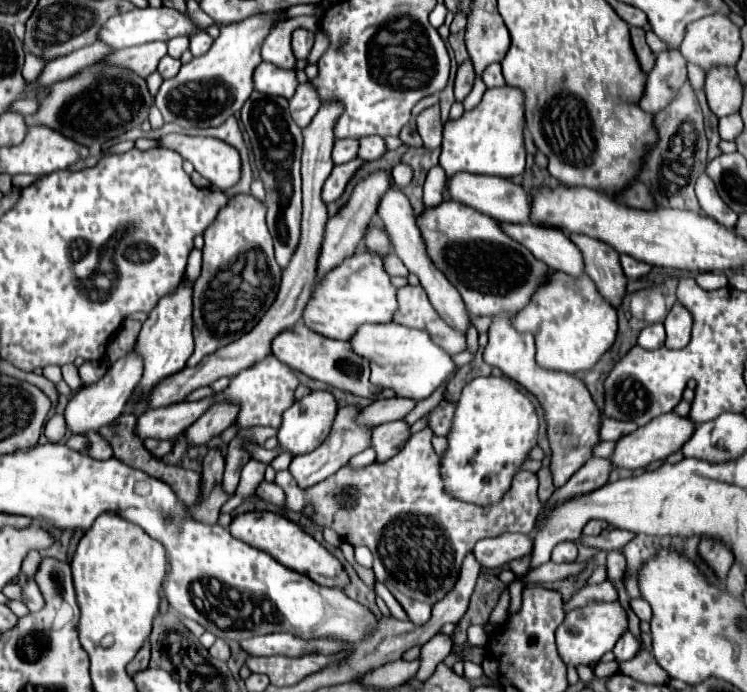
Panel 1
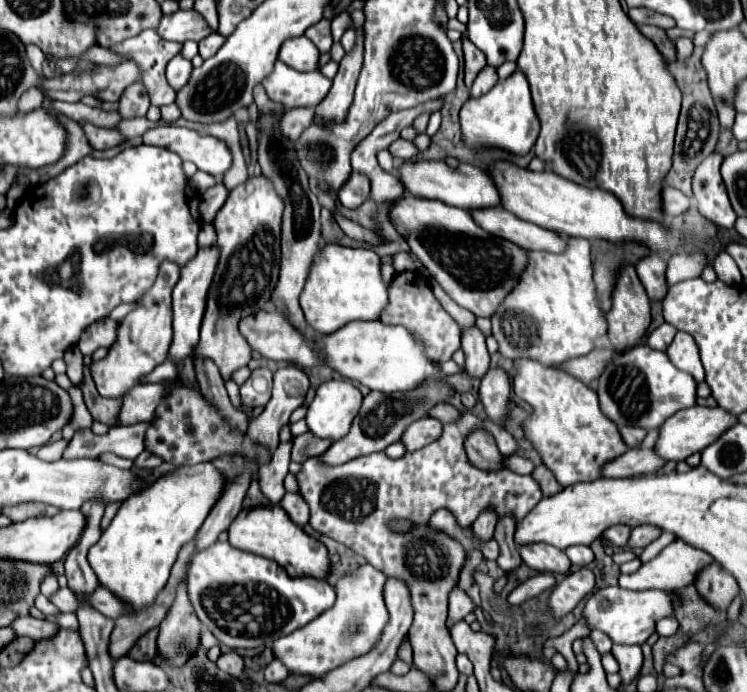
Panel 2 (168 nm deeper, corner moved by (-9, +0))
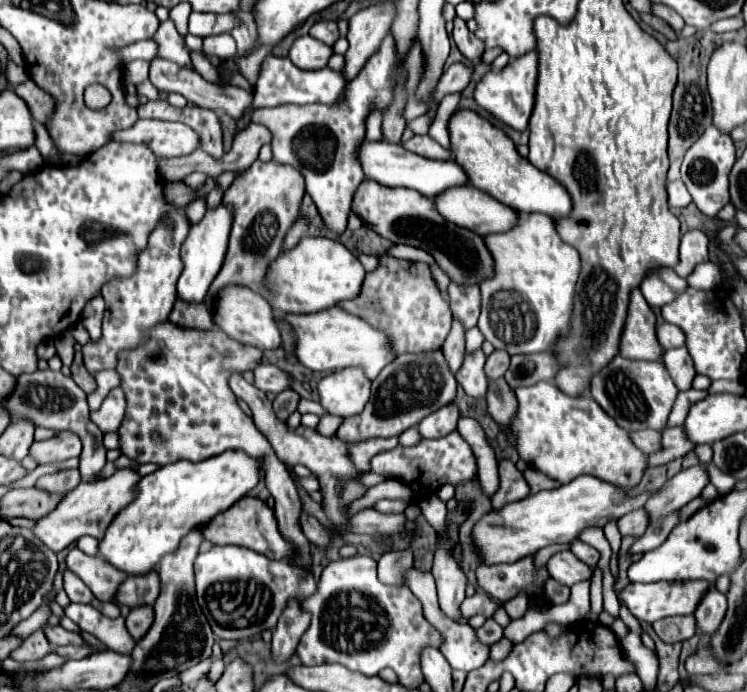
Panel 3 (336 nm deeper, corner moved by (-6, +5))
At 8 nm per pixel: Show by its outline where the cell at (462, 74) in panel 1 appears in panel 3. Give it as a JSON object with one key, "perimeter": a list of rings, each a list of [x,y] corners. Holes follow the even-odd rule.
{"perimeter":[[[454,19],[454,33],[452,33],[460,53],[468,59],[468,61],[478,61],[484,53],[484,45],[480,43],[480,39],[476,39],[476,35],[472,35],[472,31],[468,31],[466,23],[462,19]]]}

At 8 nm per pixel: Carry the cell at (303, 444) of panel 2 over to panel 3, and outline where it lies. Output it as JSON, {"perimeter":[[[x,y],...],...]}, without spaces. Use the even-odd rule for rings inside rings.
{"perimeter":[[[324,415],[324,417],[320,417],[320,423],[318,423],[316,431],[318,431],[320,435],[324,435],[324,437],[334,437],[336,431],[338,431],[338,427],[340,427],[340,423],[342,423],[342,417]]]}

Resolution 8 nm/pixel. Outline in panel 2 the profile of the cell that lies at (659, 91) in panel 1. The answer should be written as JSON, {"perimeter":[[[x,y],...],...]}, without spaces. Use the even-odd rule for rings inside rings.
{"perimeter":[[[677,38],[675,46],[677,46],[677,56],[679,58],[689,58],[691,52],[693,52],[693,40],[691,38]]]}

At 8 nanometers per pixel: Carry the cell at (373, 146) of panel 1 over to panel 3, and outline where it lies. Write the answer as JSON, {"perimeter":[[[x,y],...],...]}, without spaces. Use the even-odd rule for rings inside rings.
{"perimeter":[[[414,135],[410,141],[400,143],[404,149],[428,157],[428,159],[448,159],[450,153],[446,149],[442,149],[436,141],[432,141],[428,135]]]}

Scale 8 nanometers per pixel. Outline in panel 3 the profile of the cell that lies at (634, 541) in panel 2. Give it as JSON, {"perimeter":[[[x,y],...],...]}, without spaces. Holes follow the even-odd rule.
{"perimeter":[[[702,465],[682,469],[670,481],[666,481],[664,491],[656,491],[656,495],[652,495],[652,499],[648,499],[648,503],[644,505],[648,519],[656,521],[660,517],[666,517],[666,515],[678,511],[688,501],[698,497],[706,483],[708,483],[708,475]]]}

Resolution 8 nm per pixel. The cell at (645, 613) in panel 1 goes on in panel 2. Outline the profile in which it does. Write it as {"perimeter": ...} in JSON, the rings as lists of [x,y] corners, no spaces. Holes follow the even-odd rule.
{"perimeter":[[[669,616],[669,618],[663,618],[657,622],[657,634],[661,636],[675,636],[679,630],[679,622],[675,616]]]}

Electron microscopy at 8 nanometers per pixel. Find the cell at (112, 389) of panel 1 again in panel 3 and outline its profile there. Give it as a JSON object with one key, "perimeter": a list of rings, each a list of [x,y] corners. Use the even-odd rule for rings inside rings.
{"perimeter":[[[172,211],[172,215],[168,215],[168,219],[164,219],[164,223],[156,227],[156,231],[152,231],[148,247],[138,255],[136,275],[132,275],[132,279],[112,281],[104,285],[102,297],[106,301],[106,311],[102,323],[102,337],[98,343],[86,343],[82,347],[88,373],[96,375],[98,371],[116,369],[120,351],[138,349],[150,339],[150,329],[168,321],[168,315],[176,303],[176,281],[182,273],[180,245],[184,243],[188,229],[190,225],[186,215],[182,211]]]}

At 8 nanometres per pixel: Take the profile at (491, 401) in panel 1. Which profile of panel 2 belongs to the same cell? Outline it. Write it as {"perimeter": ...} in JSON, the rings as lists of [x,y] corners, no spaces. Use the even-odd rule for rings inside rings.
{"perimeter":[[[491,368],[481,378],[479,396],[481,396],[481,402],[483,402],[485,412],[489,414],[491,422],[503,424],[509,392],[511,392],[511,384],[509,384],[509,376],[503,368]]]}

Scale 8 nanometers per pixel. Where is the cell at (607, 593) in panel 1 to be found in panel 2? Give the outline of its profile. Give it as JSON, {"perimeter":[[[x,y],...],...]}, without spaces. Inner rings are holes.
{"perimeter":[[[673,540],[669,546],[665,546],[653,560],[643,564],[637,572],[633,574],[621,574],[619,576],[619,586],[627,590],[649,590],[649,588],[659,588],[659,590],[679,590],[685,586],[691,586],[697,580],[697,572],[703,570],[703,564],[713,564],[715,560],[707,552],[699,552],[697,548],[691,548],[683,540]]]}

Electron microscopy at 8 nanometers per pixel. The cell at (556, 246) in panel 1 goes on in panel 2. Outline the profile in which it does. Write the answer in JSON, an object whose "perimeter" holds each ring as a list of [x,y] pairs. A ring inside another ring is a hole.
{"perimeter":[[[487,208],[487,212],[471,210],[471,216],[479,226],[483,226],[485,232],[491,232],[493,236],[503,236],[505,240],[511,240],[525,250],[545,250],[555,254],[565,250],[565,240],[559,234],[539,228],[537,224],[519,220],[515,214],[503,208]]]}

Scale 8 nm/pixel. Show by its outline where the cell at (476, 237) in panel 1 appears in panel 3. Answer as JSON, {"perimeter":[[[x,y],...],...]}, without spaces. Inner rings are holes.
{"perimeter":[[[364,179],[364,183],[360,183],[356,189],[352,211],[356,211],[366,225],[370,225],[378,235],[390,239],[392,243],[406,243],[430,253],[438,267],[456,285],[480,285],[494,275],[494,259],[484,243],[484,237],[446,221],[438,213],[434,201],[418,195],[414,189],[388,189],[376,181]]]}

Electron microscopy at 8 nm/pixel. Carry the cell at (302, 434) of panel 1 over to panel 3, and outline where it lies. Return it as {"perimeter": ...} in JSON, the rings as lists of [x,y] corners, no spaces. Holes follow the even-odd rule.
{"perimeter":[[[350,367],[326,375],[318,383],[318,395],[320,405],[328,415],[346,419],[358,415],[364,409],[370,397],[370,381],[364,371],[360,371],[360,367]]]}

